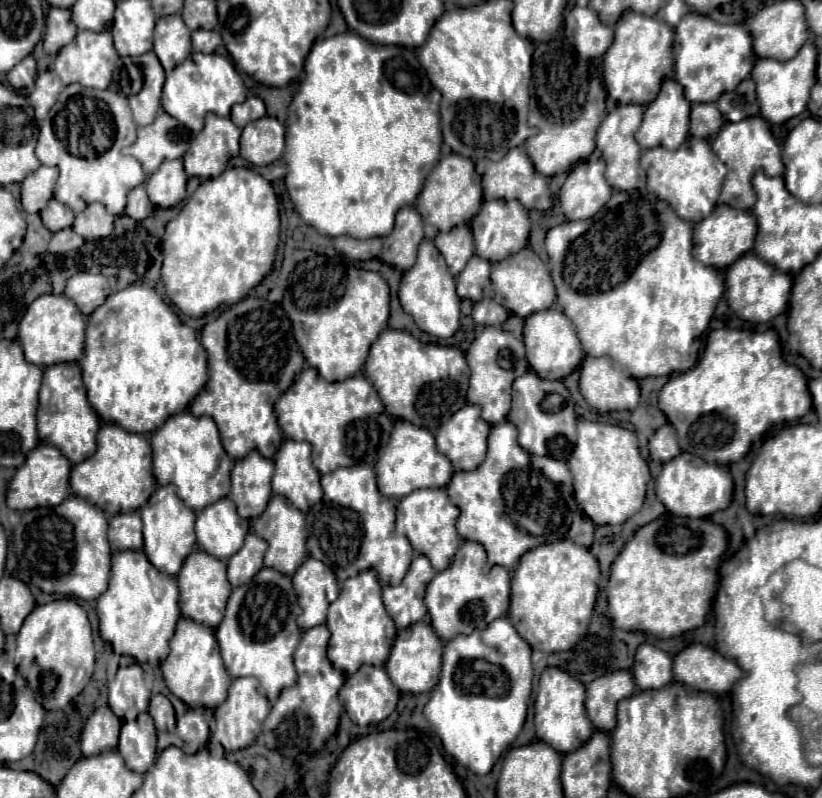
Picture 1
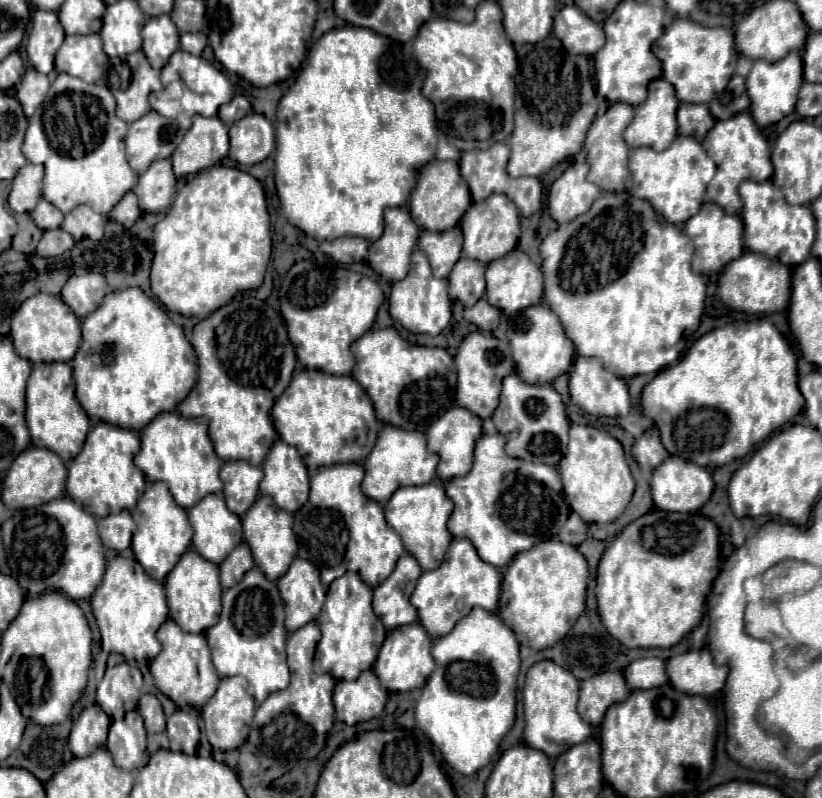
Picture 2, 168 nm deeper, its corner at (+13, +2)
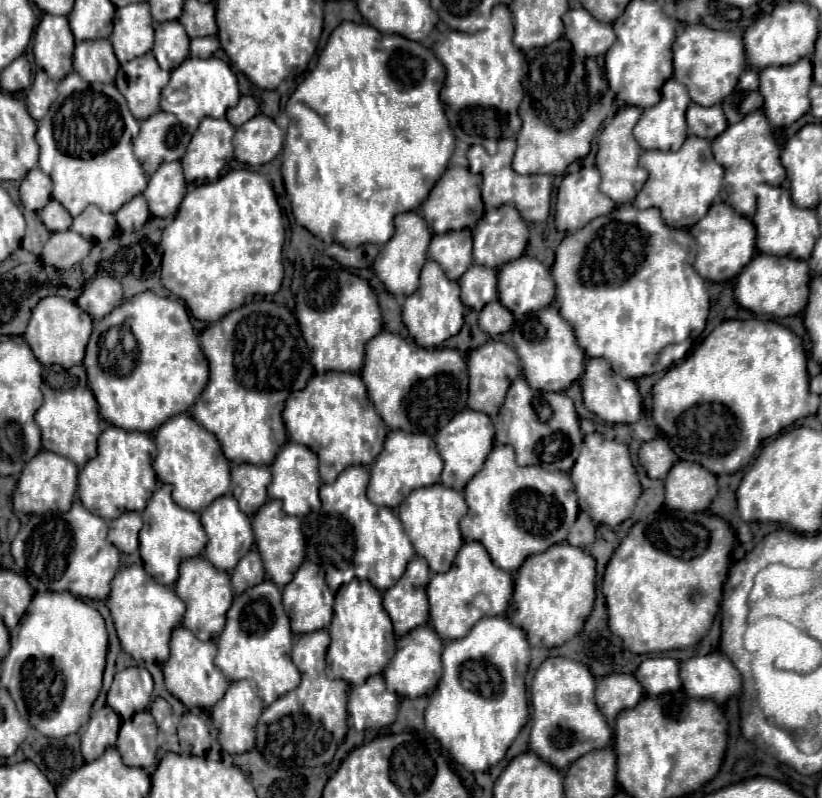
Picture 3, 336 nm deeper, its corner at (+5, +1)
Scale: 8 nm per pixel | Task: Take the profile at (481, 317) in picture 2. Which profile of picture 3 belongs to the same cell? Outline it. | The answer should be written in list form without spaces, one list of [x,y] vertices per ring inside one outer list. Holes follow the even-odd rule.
[[[499,300],[489,302],[489,306],[485,306],[479,314],[479,328],[493,338],[505,334],[511,328],[511,324],[513,324],[513,314],[505,310],[505,306],[501,306]]]

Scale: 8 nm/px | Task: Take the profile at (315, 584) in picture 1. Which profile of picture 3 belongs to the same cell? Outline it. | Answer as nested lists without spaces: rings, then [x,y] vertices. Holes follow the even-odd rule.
[[[303,562],[301,570],[297,570],[293,582],[289,582],[289,586],[283,588],[285,612],[289,614],[293,634],[307,634],[307,632],[315,632],[315,630],[328,629],[332,621],[336,593],[326,584],[325,572],[317,564]]]

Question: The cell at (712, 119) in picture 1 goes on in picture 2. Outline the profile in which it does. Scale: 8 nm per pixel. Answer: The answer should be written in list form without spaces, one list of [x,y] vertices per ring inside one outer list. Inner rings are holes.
[[[681,103],[677,109],[677,121],[679,121],[679,133],[689,135],[697,141],[705,137],[705,133],[715,125],[715,119],[711,117],[707,105],[695,105],[695,103]]]

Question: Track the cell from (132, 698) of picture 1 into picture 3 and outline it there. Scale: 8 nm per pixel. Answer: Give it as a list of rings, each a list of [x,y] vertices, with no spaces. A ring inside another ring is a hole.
[[[125,668],[115,674],[111,690],[107,694],[107,704],[123,718],[131,718],[133,714],[145,710],[149,706],[149,698],[143,692],[139,668]]]

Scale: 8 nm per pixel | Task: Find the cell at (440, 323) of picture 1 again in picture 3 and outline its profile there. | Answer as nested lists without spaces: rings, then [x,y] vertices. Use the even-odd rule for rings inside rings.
[[[427,260],[423,270],[421,270],[421,286],[415,294],[405,298],[403,304],[403,322],[409,330],[409,334],[415,338],[415,342],[423,348],[437,348],[441,346],[447,338],[455,336],[461,326],[463,326],[463,316],[465,316],[465,306],[459,298],[459,284],[455,280],[445,278],[445,272],[437,262]]]

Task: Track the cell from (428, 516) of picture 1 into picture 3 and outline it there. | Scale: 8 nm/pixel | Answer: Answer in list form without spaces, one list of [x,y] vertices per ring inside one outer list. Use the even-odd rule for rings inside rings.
[[[441,484],[417,488],[401,502],[403,528],[407,536],[411,538],[415,552],[429,562],[429,568],[433,572],[449,570],[459,548],[463,546],[463,538],[459,532],[459,520],[465,514],[467,514],[467,506],[465,506],[463,494],[459,494],[453,488],[441,486]]]

